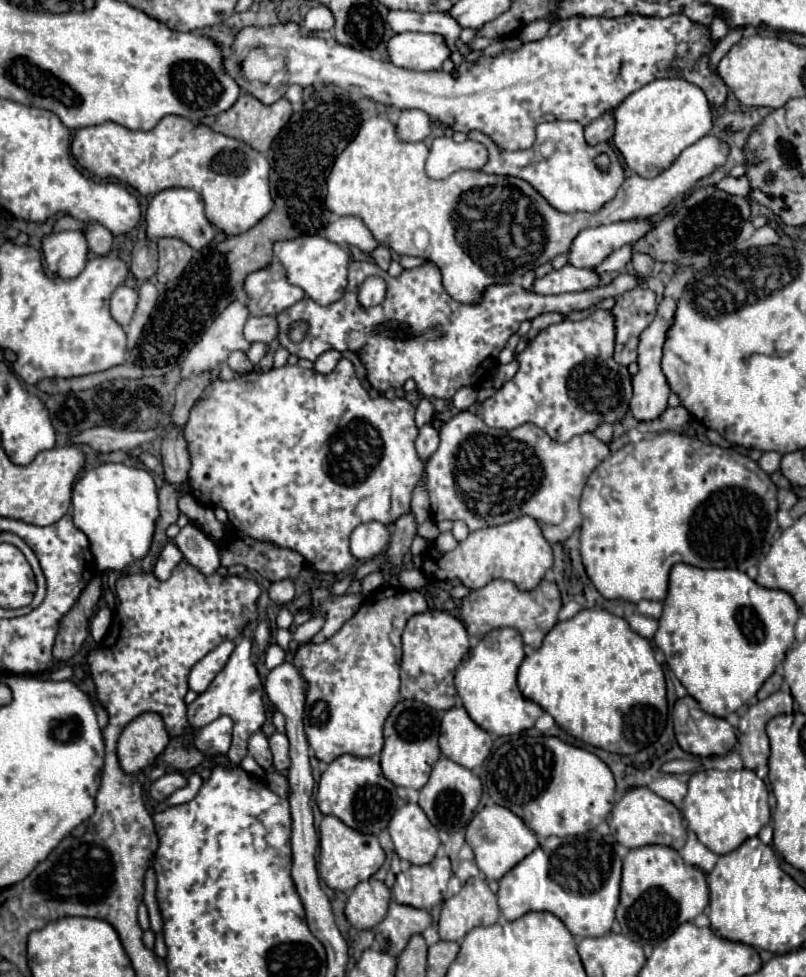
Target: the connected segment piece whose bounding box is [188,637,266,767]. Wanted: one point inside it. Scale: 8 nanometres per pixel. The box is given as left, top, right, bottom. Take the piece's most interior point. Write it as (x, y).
(237, 690)

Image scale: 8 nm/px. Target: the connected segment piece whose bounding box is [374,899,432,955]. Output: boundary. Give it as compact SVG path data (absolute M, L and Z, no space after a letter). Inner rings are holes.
M390 901L388 915L374 927L376 941L374 947L390 955L400 955L414 933L422 933L432 923L426 909L416 909L410 905L400 905Z

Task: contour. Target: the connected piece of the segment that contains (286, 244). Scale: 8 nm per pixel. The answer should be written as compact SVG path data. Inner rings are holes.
M306 235L306 237L296 237L290 241L278 241L274 245L274 253L284 265L288 281L292 285L302 287L304 293L318 305L330 305L344 295L348 287L350 255L340 245L320 235Z

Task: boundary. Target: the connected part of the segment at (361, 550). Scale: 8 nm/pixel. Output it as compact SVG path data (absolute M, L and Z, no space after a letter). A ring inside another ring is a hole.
M378 521L362 523L350 535L350 553L358 561L368 561L380 555L386 549L388 541L390 541L390 533L386 525Z

